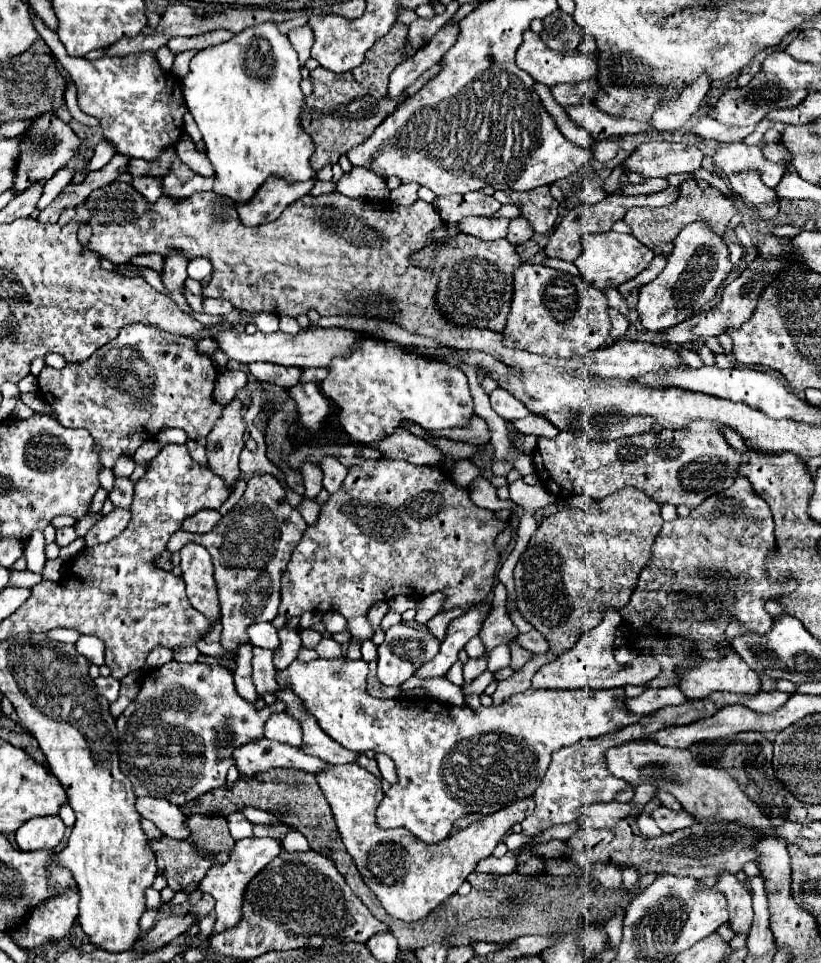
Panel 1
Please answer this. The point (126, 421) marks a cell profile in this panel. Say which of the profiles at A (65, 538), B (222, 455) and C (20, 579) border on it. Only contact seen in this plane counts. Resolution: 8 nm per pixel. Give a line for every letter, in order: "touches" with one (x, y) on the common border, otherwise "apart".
A: apart
B: touches (215, 422)
C: apart

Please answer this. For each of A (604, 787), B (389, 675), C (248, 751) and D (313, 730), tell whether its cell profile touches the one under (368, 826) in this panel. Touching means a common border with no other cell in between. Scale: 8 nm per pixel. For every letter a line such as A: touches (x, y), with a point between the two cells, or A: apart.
A: touches (533, 809)
B: apart
C: touches (323, 770)
D: touches (342, 764)

